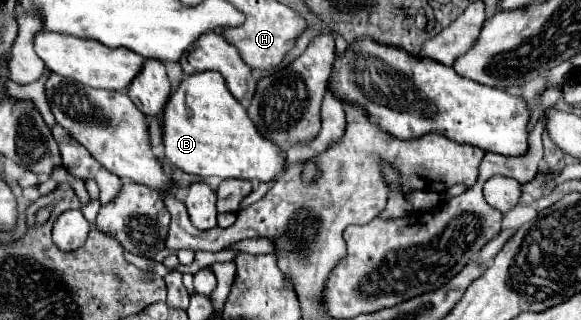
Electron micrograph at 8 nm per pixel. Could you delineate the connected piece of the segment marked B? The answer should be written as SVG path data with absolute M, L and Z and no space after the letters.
M214 71L184 77L160 119L164 123L166 159L184 173L270 183L286 169L280 147L258 133L246 109L228 93L226 83Z

